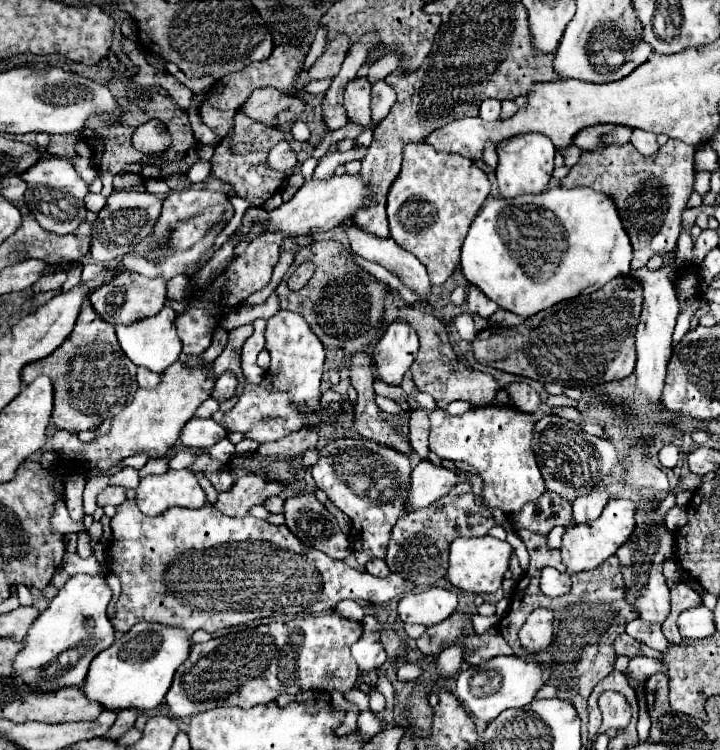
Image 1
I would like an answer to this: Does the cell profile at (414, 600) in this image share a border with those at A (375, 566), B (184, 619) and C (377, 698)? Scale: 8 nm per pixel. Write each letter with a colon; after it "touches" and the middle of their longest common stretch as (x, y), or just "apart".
A: apart
B: touches (408, 592)
C: apart

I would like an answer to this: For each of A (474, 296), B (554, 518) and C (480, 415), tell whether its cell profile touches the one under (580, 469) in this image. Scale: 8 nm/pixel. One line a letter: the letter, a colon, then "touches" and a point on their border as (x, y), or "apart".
A: apart
B: touches (558, 494)
C: touches (534, 455)

